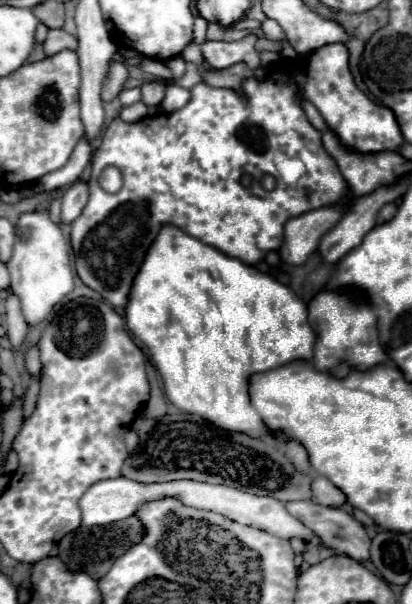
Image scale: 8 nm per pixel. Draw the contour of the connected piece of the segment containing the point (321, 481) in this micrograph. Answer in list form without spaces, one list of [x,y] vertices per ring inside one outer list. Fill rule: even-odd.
[[[316,476],[312,482],[314,500],[322,506],[336,506],[342,508],[346,504],[346,494],[338,490],[326,476]]]

